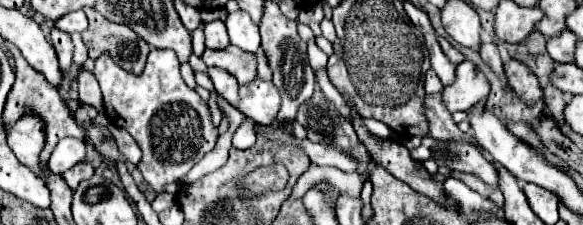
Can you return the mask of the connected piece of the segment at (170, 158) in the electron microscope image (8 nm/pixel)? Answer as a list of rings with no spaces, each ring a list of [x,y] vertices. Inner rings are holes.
[[[152,49],[142,75],[128,73],[118,67],[110,55],[102,55],[96,59],[94,75],[104,95],[108,121],[116,127],[122,125],[136,139],[144,153],[138,169],[156,193],[164,193],[168,183],[180,181],[214,149],[218,127],[212,123],[210,109],[202,97],[184,83],[174,51]]]

